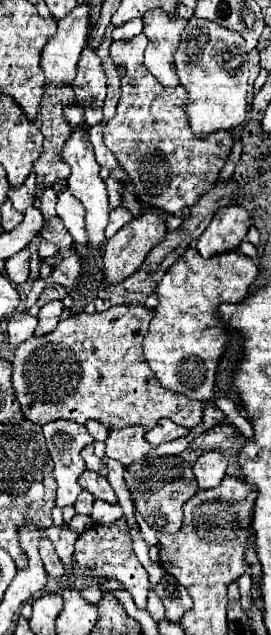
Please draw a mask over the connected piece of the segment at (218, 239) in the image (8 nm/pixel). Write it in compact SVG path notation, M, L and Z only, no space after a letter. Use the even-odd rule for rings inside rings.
M239 205L223 207L215 213L213 221L197 241L197 251L203 259L209 259L217 253L239 249L251 227L249 213Z

